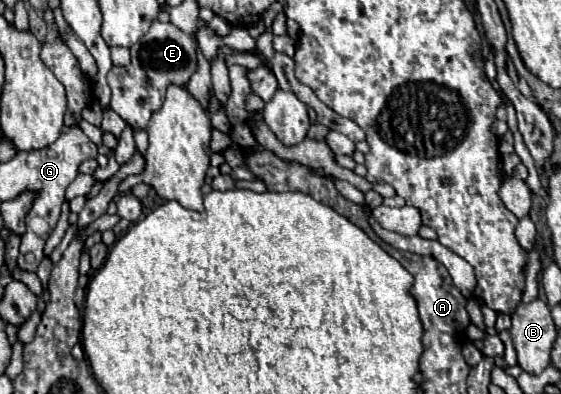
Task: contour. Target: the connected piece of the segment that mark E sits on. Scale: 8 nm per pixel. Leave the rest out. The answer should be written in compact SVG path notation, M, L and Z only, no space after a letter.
M154 21L150 31L130 47L130 53L132 63L128 67L112 67L112 71L108 73L108 85L112 89L110 109L114 109L134 131L146 131L150 117L154 115L154 111L160 111L164 103L166 89L170 85L186 87L190 77L194 75L198 67L196 41L172 23Z

